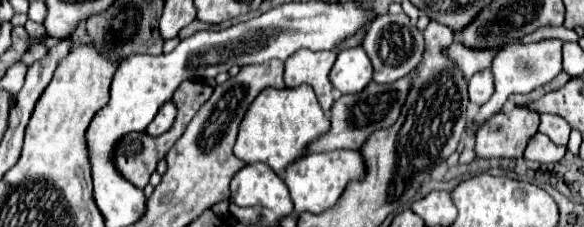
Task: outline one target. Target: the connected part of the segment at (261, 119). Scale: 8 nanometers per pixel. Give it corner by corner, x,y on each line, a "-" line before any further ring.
310,86
298,88
264,88
256,100
250,104
244,120
240,124
238,140
234,144
234,156
244,160
246,164
264,162
268,164
278,176
284,176
288,164
298,160
306,146
322,136
330,128
330,120
324,116
316,94

